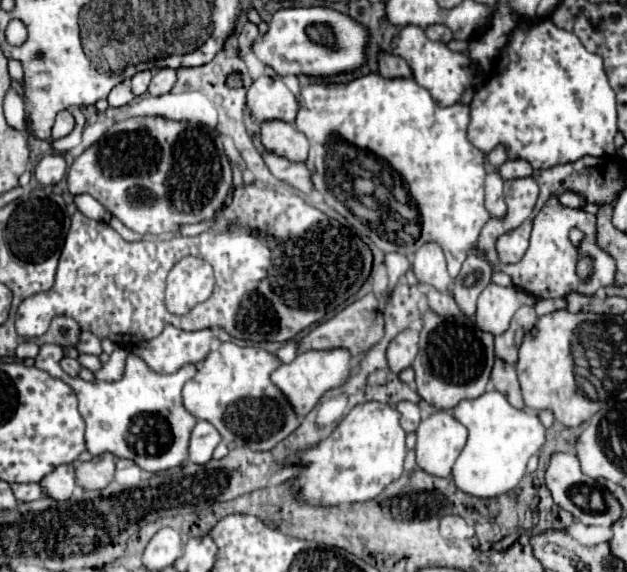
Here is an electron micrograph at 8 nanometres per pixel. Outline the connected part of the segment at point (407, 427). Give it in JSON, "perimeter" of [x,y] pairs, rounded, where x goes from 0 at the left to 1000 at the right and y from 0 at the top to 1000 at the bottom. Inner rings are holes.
{"perimeter":[[[638,701],[635,708],[632,708],[632,715],[638,719],[638,743],[641,743],[641,750],[648,753],[648,757],[654,757],[654,753],[660,753],[667,743],[670,743],[670,715],[667,715],[667,708],[660,708],[660,705],[654,705],[654,701]]]}

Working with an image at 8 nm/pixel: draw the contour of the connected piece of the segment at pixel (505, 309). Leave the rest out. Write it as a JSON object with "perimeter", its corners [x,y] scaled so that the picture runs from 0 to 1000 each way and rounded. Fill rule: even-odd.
{"perimeter":[[[781,495],[762,519],[759,568],[769,579],[797,586],[810,575],[810,565],[829,533],[852,533],[855,523],[826,502],[797,502]]]}

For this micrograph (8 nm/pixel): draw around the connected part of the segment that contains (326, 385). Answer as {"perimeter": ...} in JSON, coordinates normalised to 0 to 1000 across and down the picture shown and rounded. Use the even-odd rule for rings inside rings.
{"perimeter":[[[517,610],[517,614],[485,614],[475,617],[466,635],[456,635],[443,642],[434,652],[434,666],[456,687],[456,698],[463,708],[469,708],[469,719],[475,729],[488,729],[501,708],[510,701],[510,694],[526,684],[545,677],[561,656],[561,621],[555,610]]]}

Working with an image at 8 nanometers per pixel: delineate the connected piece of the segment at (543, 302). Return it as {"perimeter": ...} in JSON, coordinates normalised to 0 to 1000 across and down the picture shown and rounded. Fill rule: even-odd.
{"perimeter":[[[861,523],[855,533],[852,533],[852,544],[858,554],[871,551],[871,547],[880,547],[880,544],[890,544],[890,540],[900,540],[903,526],[900,523]]]}

